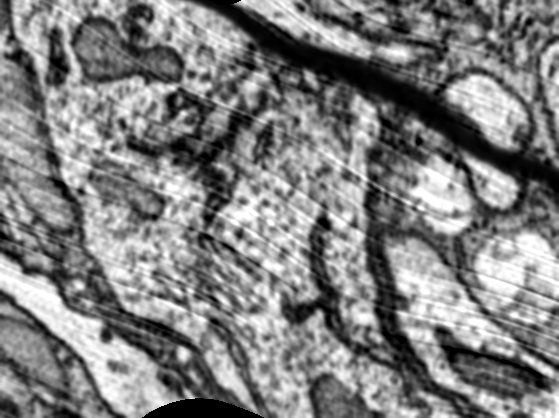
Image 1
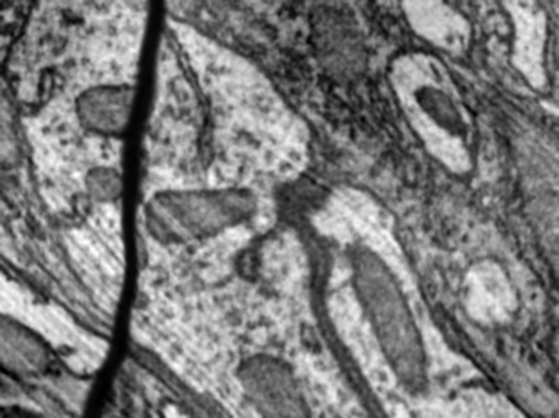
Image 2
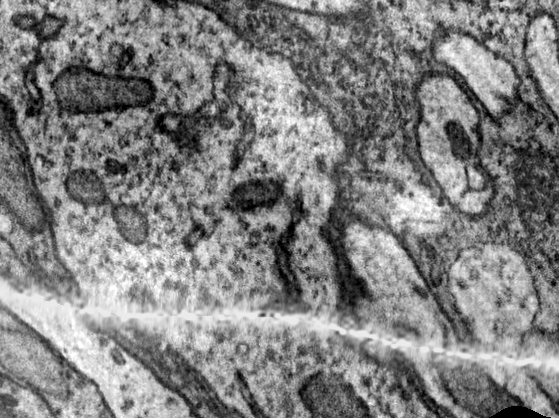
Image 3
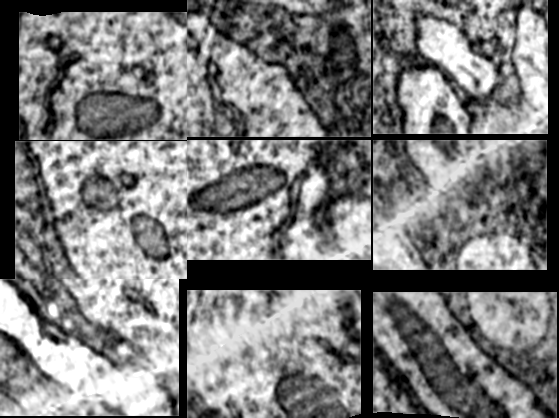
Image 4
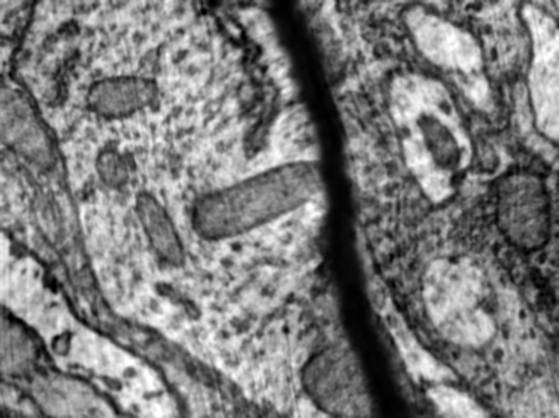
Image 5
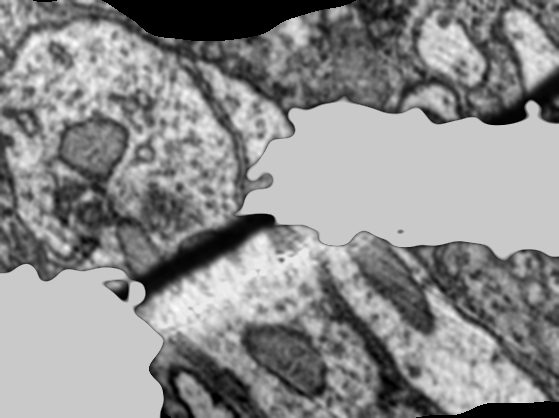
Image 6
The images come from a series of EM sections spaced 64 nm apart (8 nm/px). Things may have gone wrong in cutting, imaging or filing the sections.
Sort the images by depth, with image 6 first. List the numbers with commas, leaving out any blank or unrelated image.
6, 2, 5, 4, 3, 1

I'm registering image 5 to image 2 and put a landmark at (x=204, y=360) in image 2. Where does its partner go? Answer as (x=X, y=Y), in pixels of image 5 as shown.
(x=263, y=368)

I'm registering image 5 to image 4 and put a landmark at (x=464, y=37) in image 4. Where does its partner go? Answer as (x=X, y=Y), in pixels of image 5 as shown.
(x=478, y=51)

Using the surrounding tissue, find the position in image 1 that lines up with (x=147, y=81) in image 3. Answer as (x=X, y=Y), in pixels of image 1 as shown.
(x=168, y=55)

